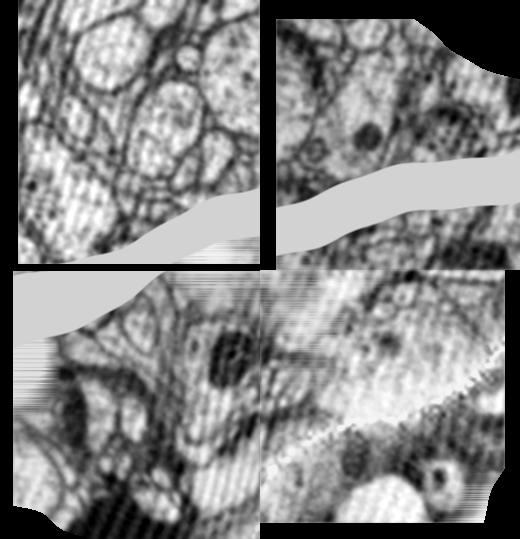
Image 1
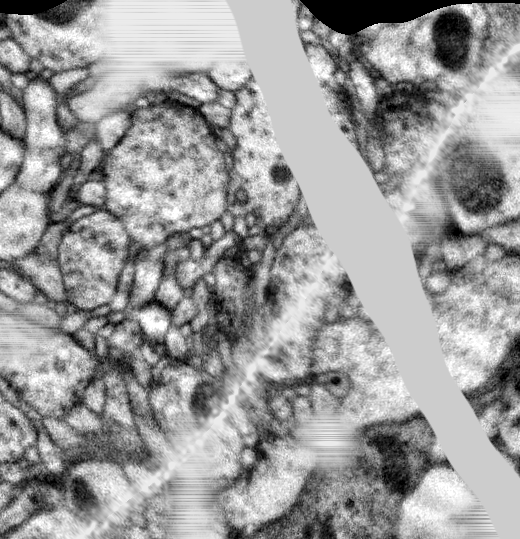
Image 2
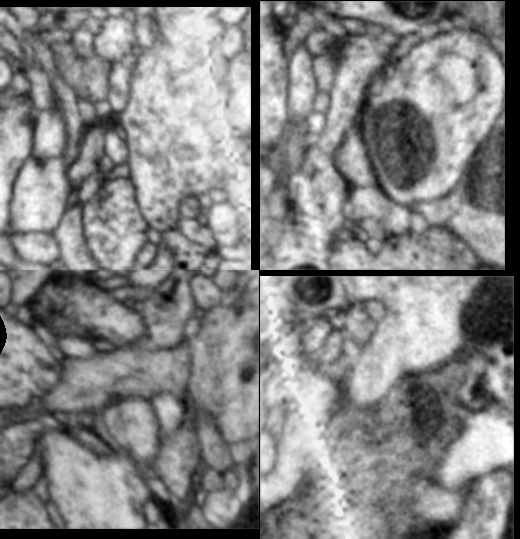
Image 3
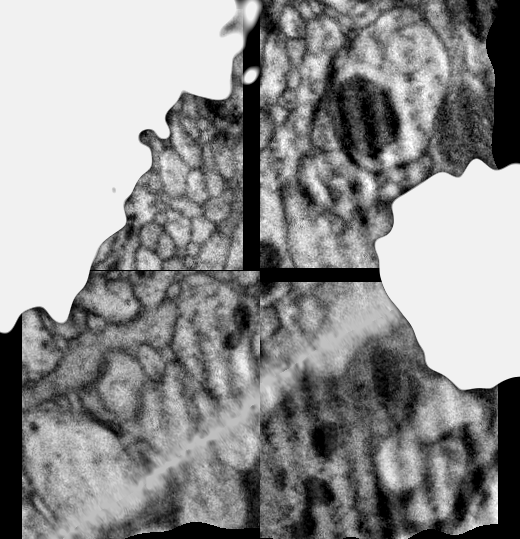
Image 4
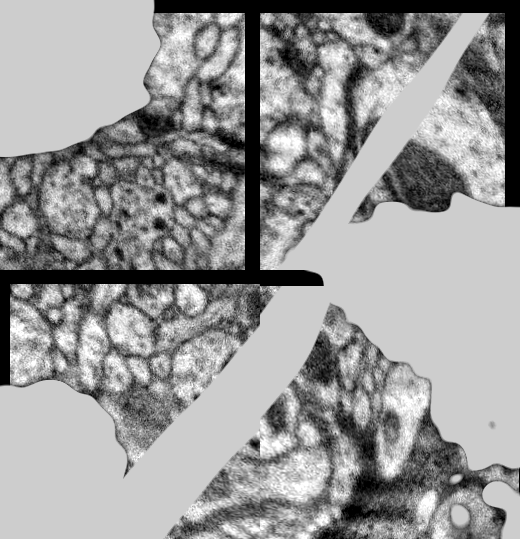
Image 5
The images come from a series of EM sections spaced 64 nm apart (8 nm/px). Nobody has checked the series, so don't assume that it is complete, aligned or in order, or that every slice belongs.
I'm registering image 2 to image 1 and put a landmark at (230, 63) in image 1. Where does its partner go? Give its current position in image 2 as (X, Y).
(137, 177)

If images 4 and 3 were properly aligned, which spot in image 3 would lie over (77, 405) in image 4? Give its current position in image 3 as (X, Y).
(85, 426)

